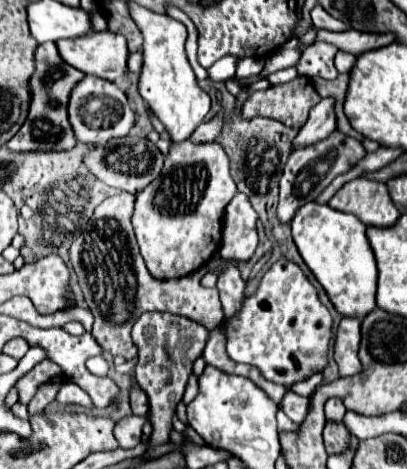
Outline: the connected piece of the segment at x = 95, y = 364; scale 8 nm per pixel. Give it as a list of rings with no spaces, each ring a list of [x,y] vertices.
[[[94,356],[87,360],[86,368],[94,375],[104,377],[107,375],[109,365],[101,356]]]

